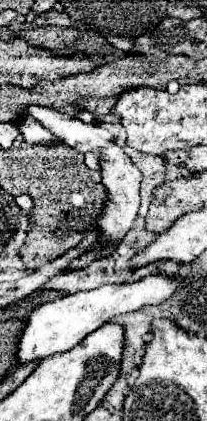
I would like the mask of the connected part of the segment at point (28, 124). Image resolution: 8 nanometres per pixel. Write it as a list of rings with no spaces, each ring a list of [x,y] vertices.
[[[26,116],[22,122],[20,122],[20,132],[24,134],[24,136],[28,136],[28,142],[46,142],[46,144],[56,144],[56,142],[60,142],[58,138],[54,138],[50,132],[46,132],[46,128],[38,122],[38,120],[34,120],[34,118],[30,118],[30,116]]]

